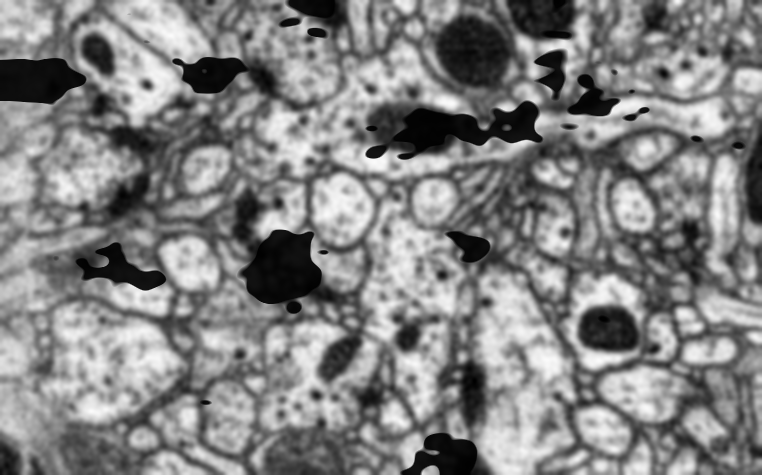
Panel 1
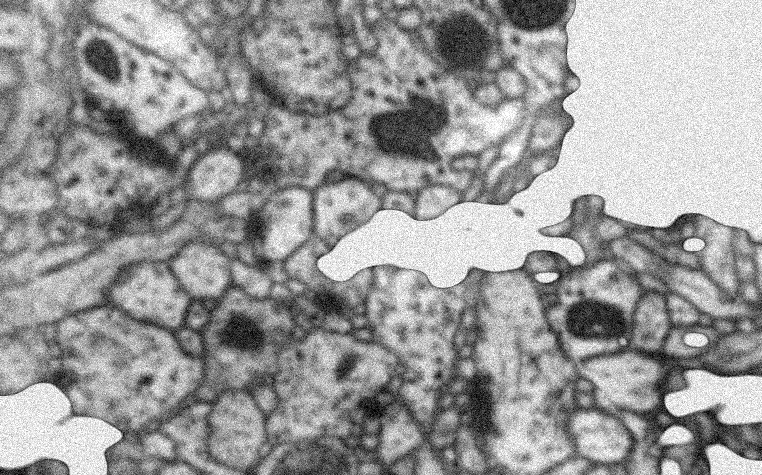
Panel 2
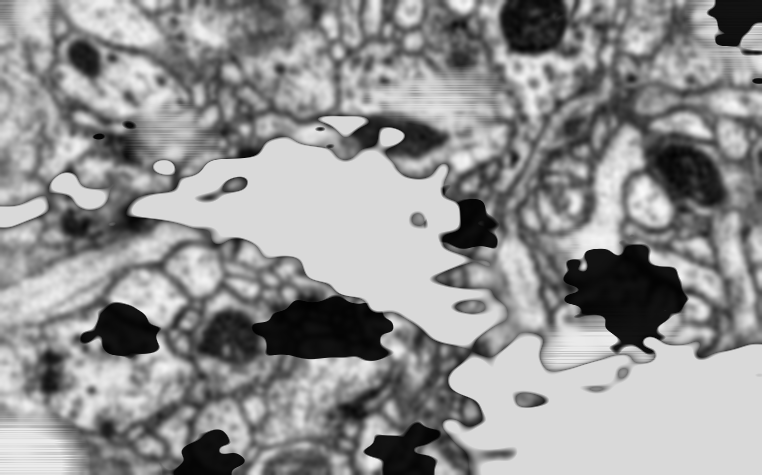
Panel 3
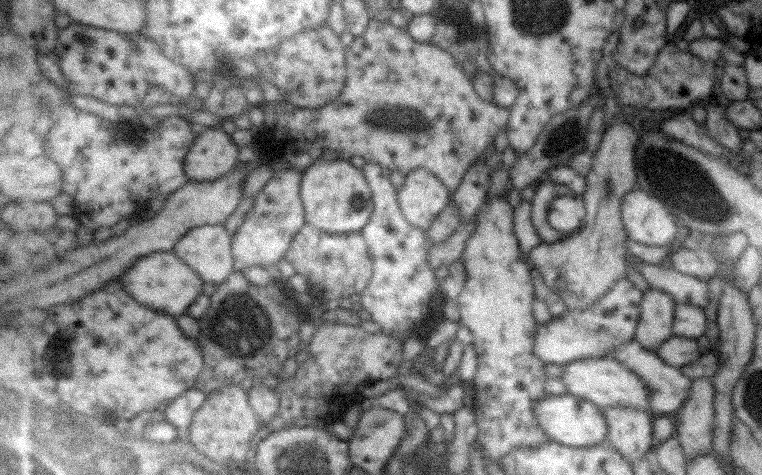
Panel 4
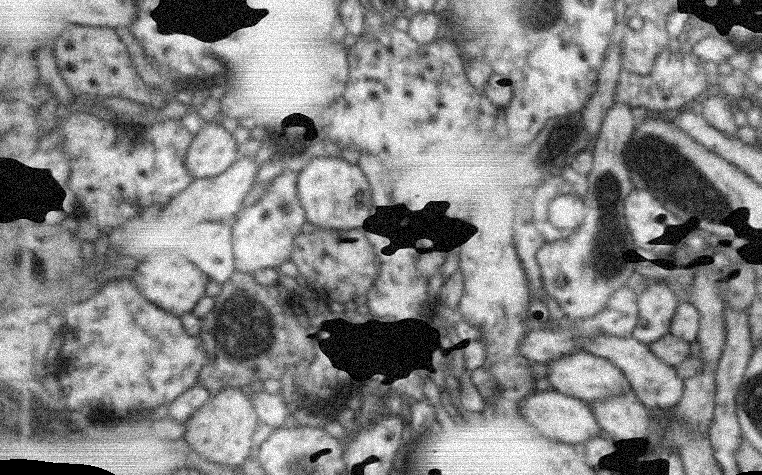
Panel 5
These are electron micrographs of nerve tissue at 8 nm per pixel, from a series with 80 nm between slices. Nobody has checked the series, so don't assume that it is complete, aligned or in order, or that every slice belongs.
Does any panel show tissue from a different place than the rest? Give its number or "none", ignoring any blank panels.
none

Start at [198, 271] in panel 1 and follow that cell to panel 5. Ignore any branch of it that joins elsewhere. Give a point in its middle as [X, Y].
[210, 245]

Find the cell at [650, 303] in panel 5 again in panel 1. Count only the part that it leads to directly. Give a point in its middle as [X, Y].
[664, 343]

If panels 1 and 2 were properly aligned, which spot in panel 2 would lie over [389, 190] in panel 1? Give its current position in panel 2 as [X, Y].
[396, 200]

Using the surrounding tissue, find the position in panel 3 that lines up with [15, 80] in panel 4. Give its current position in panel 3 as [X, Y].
[9, 93]

